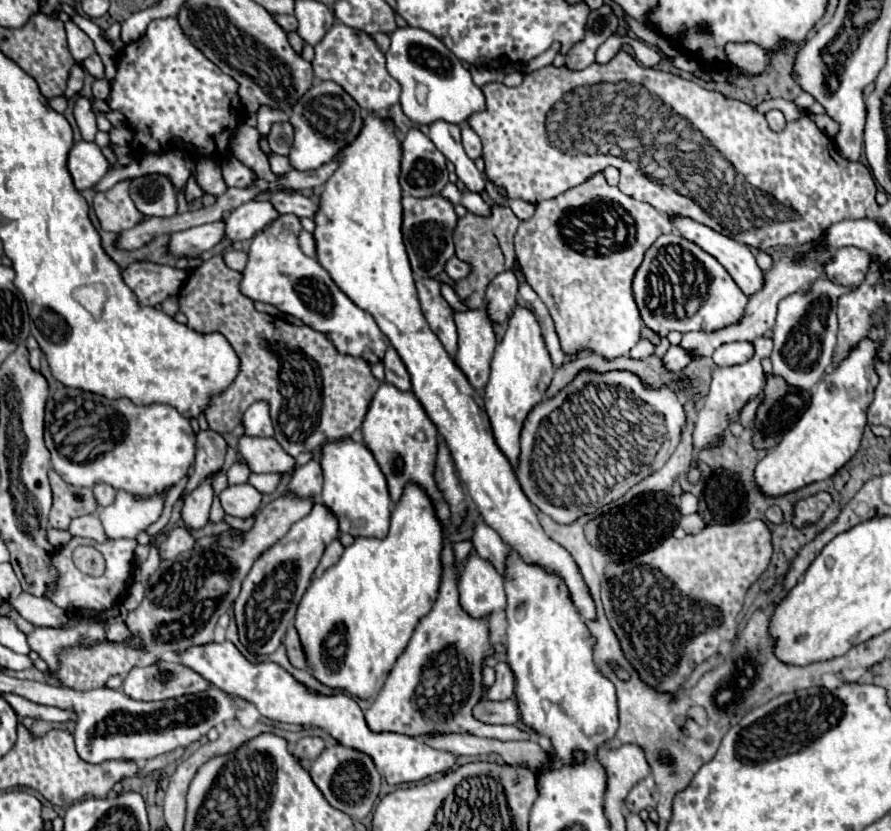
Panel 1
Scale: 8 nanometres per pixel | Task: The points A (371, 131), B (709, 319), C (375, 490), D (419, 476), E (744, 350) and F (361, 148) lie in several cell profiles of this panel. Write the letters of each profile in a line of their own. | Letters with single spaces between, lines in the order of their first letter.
A F
B
C
D
E

